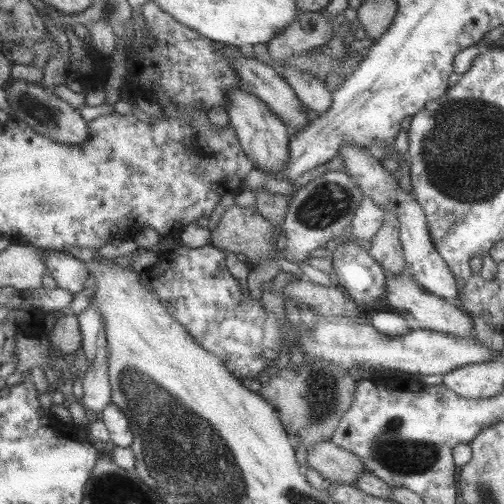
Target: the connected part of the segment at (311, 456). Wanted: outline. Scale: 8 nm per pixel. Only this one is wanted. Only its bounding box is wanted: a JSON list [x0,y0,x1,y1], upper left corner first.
[308,440,367,485]

